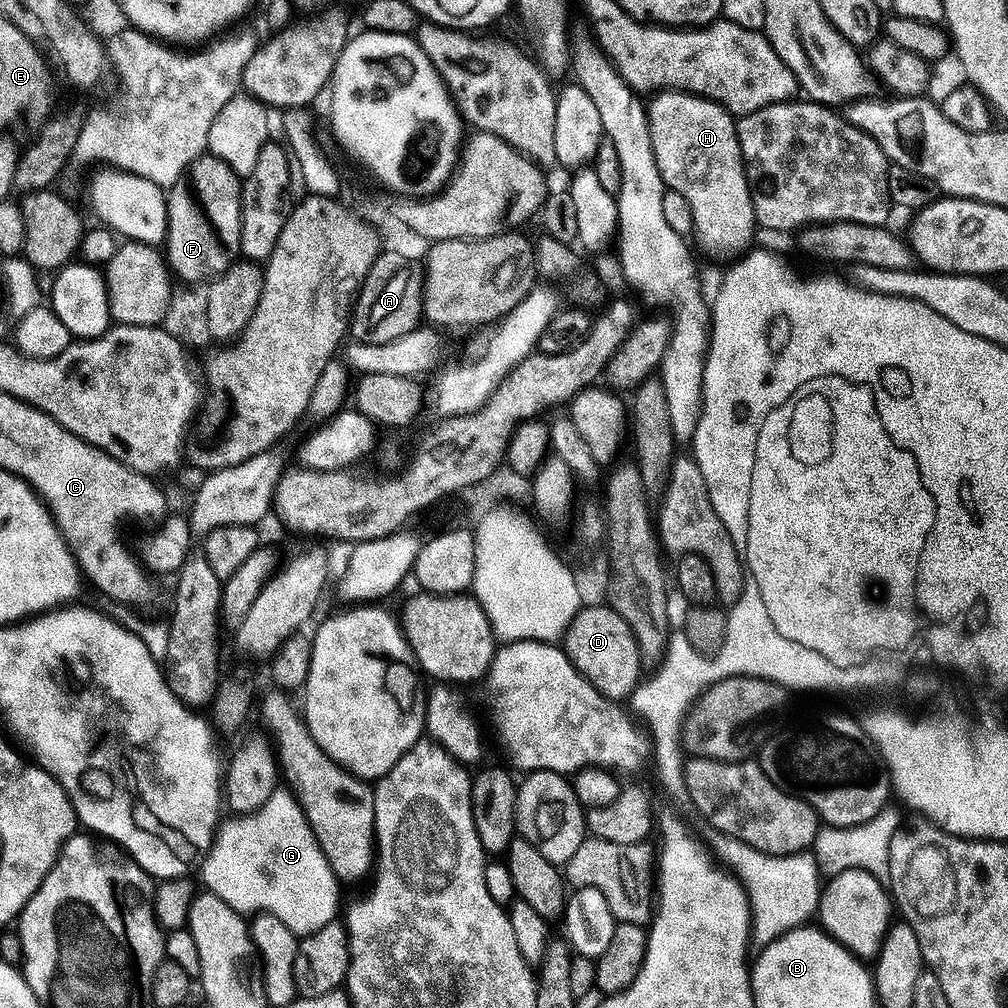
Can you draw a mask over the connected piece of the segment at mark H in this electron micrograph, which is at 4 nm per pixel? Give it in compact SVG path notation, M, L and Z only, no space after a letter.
M661 92L653 95L651 100L647 110L654 158L658 162L665 189L682 194L693 210L694 240L700 243L701 250L708 256L743 257L753 247L752 239L758 233L758 225L752 191L744 169L737 121L721 104L701 96L691 96L688 92Z

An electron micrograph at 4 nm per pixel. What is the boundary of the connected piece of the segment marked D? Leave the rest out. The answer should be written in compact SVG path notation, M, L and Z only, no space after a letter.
M611 606L604 608L585 607L569 626L562 640L570 662L594 685L607 700L624 702L635 694L642 684L642 665L638 642L627 622Z

